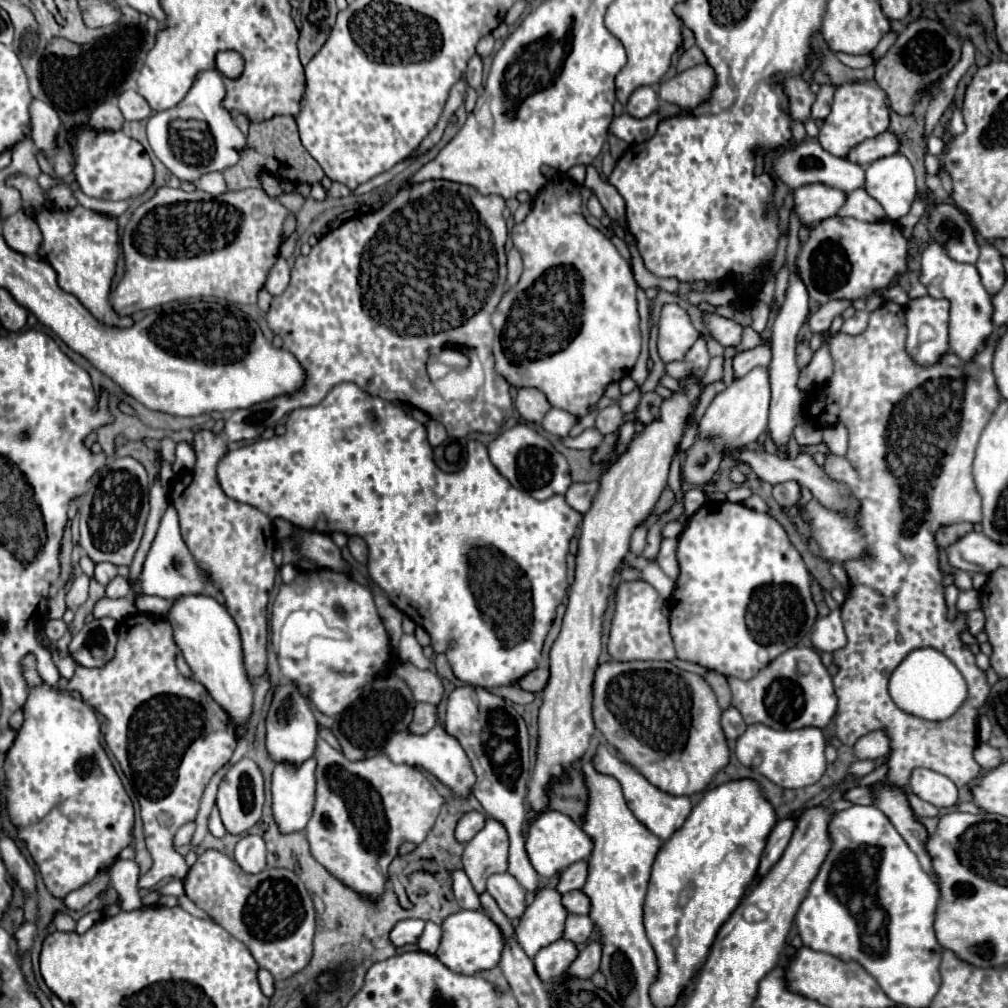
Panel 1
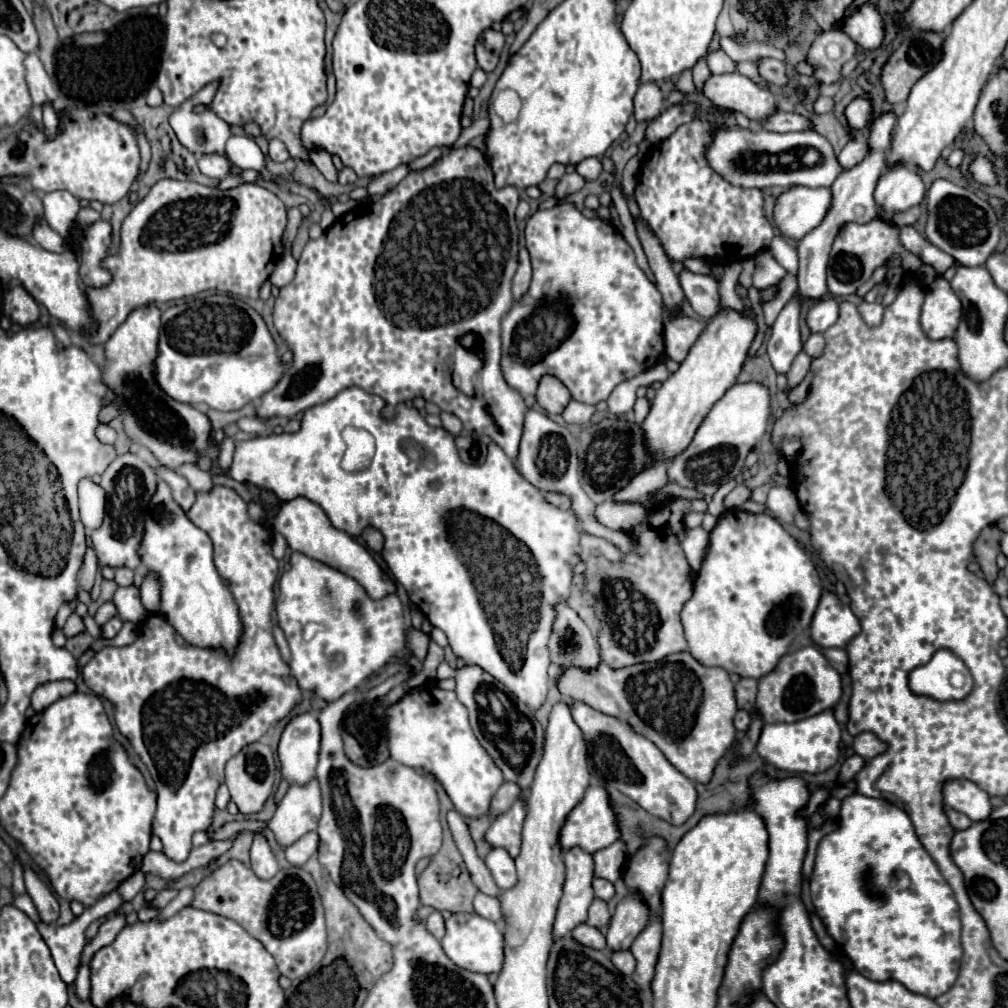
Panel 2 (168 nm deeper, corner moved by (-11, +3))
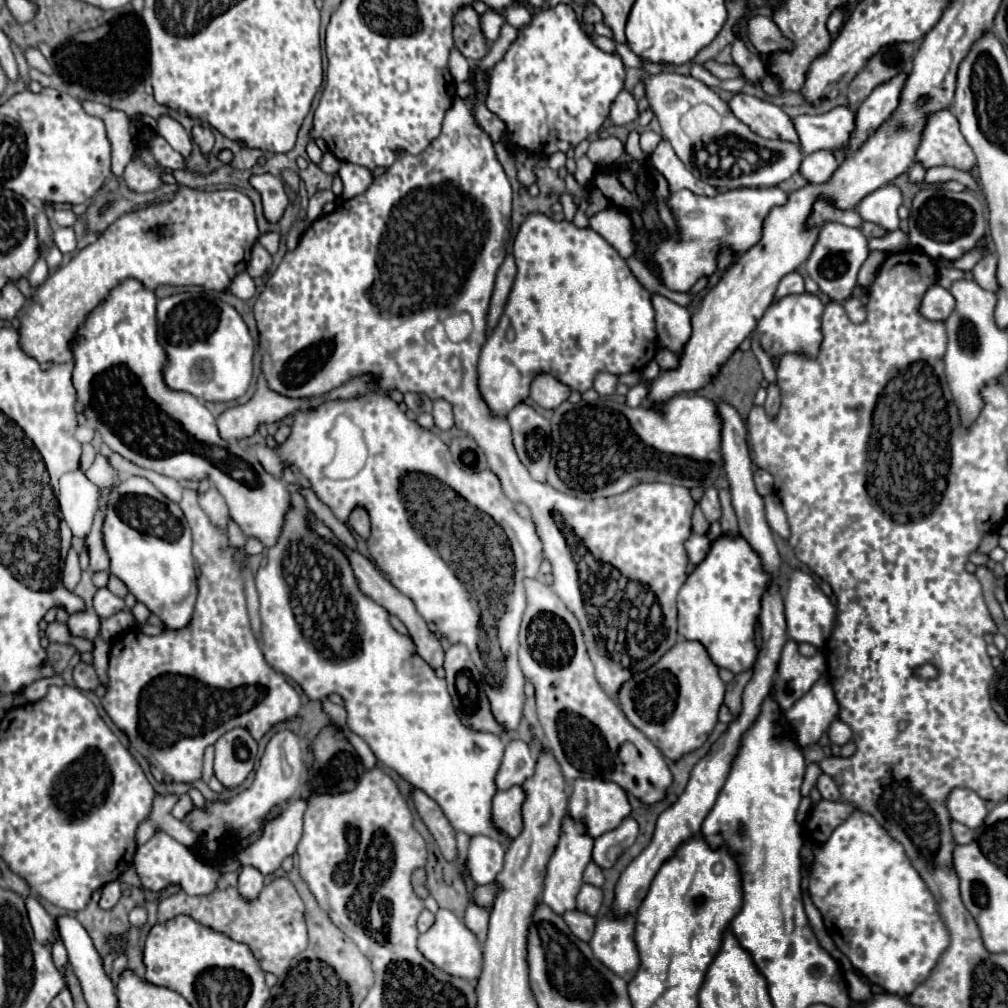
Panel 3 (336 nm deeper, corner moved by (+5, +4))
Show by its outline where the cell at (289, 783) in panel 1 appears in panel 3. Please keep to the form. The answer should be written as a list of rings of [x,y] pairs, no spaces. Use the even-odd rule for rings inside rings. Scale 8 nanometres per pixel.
[[[302,799],[290,801],[282,809],[280,817],[266,823],[262,837],[238,853],[238,861],[242,865],[256,867],[262,875],[270,875],[280,869],[282,861],[296,851],[302,835],[304,811],[306,803]]]

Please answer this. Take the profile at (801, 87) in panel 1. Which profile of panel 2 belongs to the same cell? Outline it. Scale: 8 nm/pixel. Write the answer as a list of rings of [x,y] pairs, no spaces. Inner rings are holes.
[[[762,58],[758,62],[758,70],[762,74],[762,78],[766,78],[768,82],[774,82],[778,86],[788,86],[790,84],[790,78],[784,70],[784,64],[780,60],[774,60],[774,58]]]

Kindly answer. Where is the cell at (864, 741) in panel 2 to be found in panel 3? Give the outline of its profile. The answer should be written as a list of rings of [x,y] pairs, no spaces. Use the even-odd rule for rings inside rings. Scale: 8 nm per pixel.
[[[836,719],[836,721],[828,727],[828,737],[830,737],[832,743],[844,745],[844,743],[848,743],[848,741],[852,739],[852,729],[850,729],[846,723],[842,723],[840,719]]]

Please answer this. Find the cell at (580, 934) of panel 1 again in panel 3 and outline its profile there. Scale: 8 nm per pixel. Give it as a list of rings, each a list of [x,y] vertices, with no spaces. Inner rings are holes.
[[[584,883],[576,895],[576,907],[588,915],[596,915],[602,905],[602,889]]]

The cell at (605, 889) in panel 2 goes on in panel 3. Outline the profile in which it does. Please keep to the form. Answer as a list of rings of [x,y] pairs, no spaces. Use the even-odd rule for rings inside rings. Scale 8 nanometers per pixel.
[[[588,863],[586,871],[584,871],[584,881],[590,883],[590,885],[596,885],[596,887],[602,887],[604,883],[604,875],[602,875],[602,869],[596,867],[596,863]]]

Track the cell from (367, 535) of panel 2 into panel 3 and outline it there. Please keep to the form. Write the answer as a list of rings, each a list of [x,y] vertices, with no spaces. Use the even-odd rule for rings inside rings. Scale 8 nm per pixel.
[[[356,507],[352,513],[350,513],[350,519],[348,519],[348,525],[358,533],[362,535],[364,539],[370,535],[370,517],[368,517],[368,511],[364,507]]]

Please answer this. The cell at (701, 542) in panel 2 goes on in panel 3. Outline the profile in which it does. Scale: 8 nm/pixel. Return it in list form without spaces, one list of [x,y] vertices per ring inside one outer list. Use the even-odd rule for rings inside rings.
[[[692,533],[690,539],[686,541],[686,551],[690,555],[690,563],[696,563],[696,565],[702,563],[706,553],[708,553],[708,549],[710,549],[710,539],[706,535]]]

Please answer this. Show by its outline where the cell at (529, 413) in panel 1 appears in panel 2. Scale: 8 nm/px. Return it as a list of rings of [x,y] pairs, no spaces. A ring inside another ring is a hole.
[[[544,376],[538,384],[536,402],[548,412],[548,414],[562,414],[566,404],[570,402],[570,392],[566,386],[556,380],[554,376]]]

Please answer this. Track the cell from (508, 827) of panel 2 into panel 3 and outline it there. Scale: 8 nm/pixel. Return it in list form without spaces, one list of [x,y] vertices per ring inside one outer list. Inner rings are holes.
[[[516,785],[508,791],[498,791],[494,795],[494,823],[498,829],[508,833],[510,837],[520,835],[522,823],[522,803],[524,803],[524,787]]]

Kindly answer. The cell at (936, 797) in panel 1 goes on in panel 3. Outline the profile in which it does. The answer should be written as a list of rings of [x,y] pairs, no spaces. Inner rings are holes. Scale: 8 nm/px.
[[[954,789],[950,793],[950,797],[948,797],[946,807],[948,807],[948,811],[950,811],[950,815],[952,815],[954,821],[964,823],[970,829],[982,827],[986,815],[988,815],[986,801],[980,799],[970,789]]]

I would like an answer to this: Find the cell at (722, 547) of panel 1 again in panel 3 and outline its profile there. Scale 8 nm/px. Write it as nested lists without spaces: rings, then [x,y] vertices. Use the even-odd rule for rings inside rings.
[[[738,535],[738,537],[718,537],[706,559],[688,575],[688,581],[682,585],[678,593],[678,633],[684,639],[700,641],[706,651],[710,653],[712,661],[728,669],[732,673],[742,673],[748,671],[754,661],[756,661],[756,645],[754,645],[754,623],[760,615],[760,601],[766,591],[766,585],[770,581],[770,575],[762,569],[762,561],[758,553],[748,545],[748,541]]]

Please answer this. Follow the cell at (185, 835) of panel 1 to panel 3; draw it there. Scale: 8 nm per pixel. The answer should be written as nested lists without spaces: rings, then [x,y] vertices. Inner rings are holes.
[[[156,795],[152,813],[136,829],[136,843],[138,845],[144,845],[146,841],[150,841],[154,833],[164,831],[170,837],[174,837],[176,841],[180,841],[182,845],[186,845],[188,849],[194,849],[198,835],[186,823],[172,817],[172,807],[178,799],[180,799],[178,795]]]

